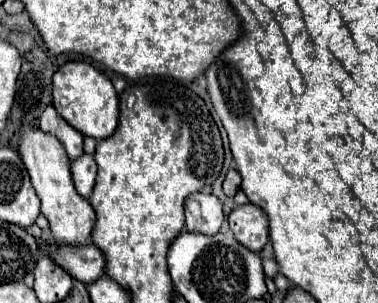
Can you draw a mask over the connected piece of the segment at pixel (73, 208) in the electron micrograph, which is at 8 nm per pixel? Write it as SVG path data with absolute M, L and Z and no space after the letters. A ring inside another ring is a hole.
M28 121L20 127L20 141L18 141L18 155L30 175L32 187L42 201L42 215L50 221L50 229L54 233L56 243L76 243L84 245L90 243L90 231L96 223L96 213L88 199L76 193L72 175L70 175L70 159L64 151L64 145L54 137L44 133L42 129L30 127Z

